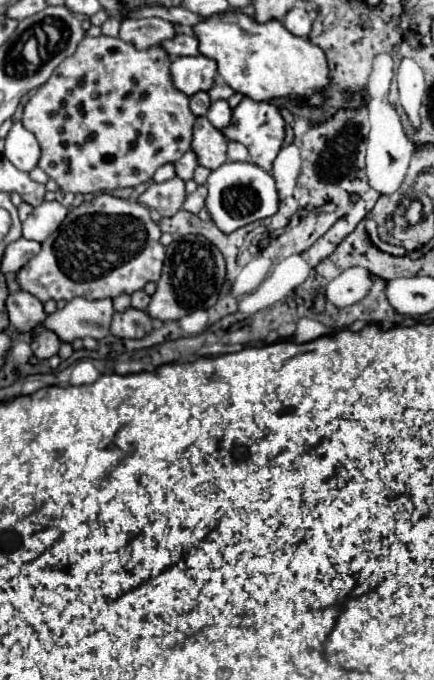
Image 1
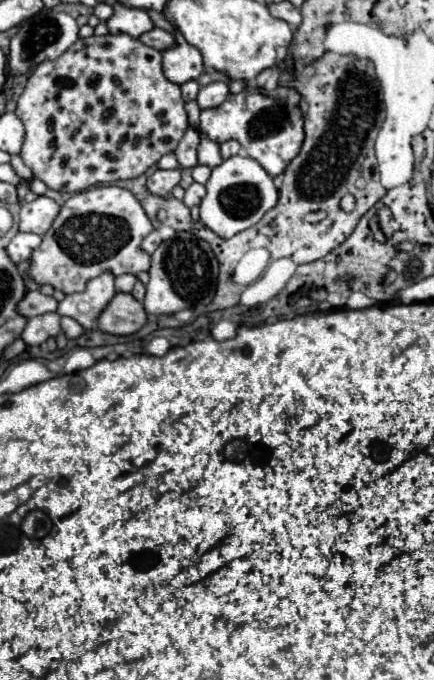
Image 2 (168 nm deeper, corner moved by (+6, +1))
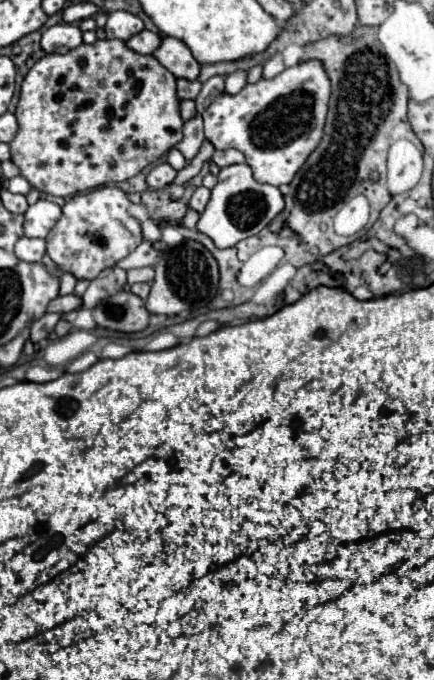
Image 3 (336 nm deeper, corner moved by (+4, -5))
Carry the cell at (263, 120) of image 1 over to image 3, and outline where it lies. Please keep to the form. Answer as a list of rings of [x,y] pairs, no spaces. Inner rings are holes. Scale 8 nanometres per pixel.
[[[310,59],[286,67],[272,79],[246,83],[240,93],[222,93],[204,111],[204,133],[216,149],[238,149],[254,171],[254,179],[280,187],[290,183],[324,135],[330,79],[322,61]]]

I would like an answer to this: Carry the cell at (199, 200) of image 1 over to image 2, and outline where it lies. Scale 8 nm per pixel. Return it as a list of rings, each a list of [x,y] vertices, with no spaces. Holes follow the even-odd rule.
[[[192,183],[192,185],[186,189],[186,195],[184,195],[184,205],[186,205],[186,207],[200,205],[200,201],[202,201],[204,193],[206,193],[204,185],[200,185],[200,183]]]

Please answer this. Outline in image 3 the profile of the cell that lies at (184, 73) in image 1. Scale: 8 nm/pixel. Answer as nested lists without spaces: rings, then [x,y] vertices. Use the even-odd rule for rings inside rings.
[[[162,37],[160,47],[152,53],[174,77],[182,77],[182,79],[198,79],[198,71],[200,71],[200,63],[192,57],[190,49],[174,39],[174,37]]]

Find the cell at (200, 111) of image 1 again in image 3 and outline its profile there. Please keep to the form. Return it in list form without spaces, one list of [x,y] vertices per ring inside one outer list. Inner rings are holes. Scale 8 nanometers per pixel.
[[[178,79],[178,97],[180,99],[194,99],[202,87],[202,83],[198,79],[188,81],[188,79]]]

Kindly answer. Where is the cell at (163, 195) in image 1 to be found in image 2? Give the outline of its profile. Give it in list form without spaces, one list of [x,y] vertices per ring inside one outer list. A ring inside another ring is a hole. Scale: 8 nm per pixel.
[[[156,169],[148,177],[148,193],[158,195],[158,197],[170,197],[172,195],[172,189],[178,183],[180,183],[180,169],[172,169],[172,171]]]

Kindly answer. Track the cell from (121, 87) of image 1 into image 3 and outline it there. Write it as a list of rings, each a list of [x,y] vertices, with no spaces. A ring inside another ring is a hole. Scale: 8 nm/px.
[[[104,39],[104,41],[96,41],[92,45],[82,43],[82,45],[78,45],[76,49],[70,49],[64,55],[62,53],[48,53],[40,61],[34,63],[34,67],[28,71],[28,75],[24,77],[24,81],[20,85],[20,99],[18,99],[18,107],[16,107],[18,133],[10,141],[12,161],[20,169],[20,175],[32,187],[36,187],[42,193],[60,195],[60,197],[84,193],[84,191],[90,191],[94,187],[108,185],[112,181],[124,181],[128,177],[138,175],[144,167],[152,165],[154,161],[158,161],[168,149],[172,149],[182,139],[182,123],[184,121],[178,115],[178,105],[180,105],[180,99],[176,95],[176,77],[170,75],[170,71],[166,71],[152,55],[138,55],[138,53],[130,51],[126,47],[126,43],[120,41],[120,39]]]

